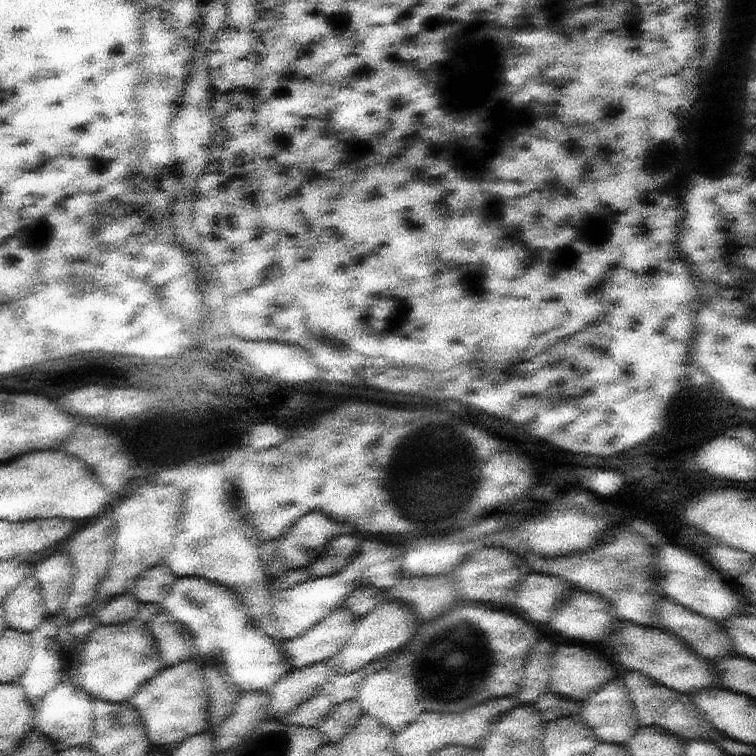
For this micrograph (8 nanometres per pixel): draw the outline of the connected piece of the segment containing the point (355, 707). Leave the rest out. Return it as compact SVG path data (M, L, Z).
M358 697L336 704L319 728L326 738L324 744L339 743L348 733L353 732L362 713Z

